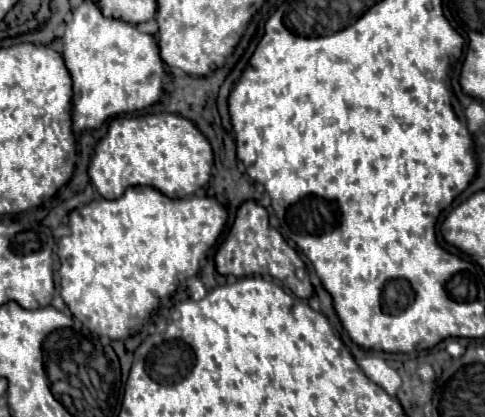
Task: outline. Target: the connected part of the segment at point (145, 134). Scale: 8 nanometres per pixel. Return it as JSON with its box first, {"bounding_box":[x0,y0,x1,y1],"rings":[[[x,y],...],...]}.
{"bounding_box":[88,114,212,200],"rings":[[[136,114],[112,119],[108,136],[94,150],[88,176],[108,200],[122,196],[128,186],[152,186],[170,198],[184,198],[208,182],[212,162],[210,142],[190,120],[178,114]]]}

